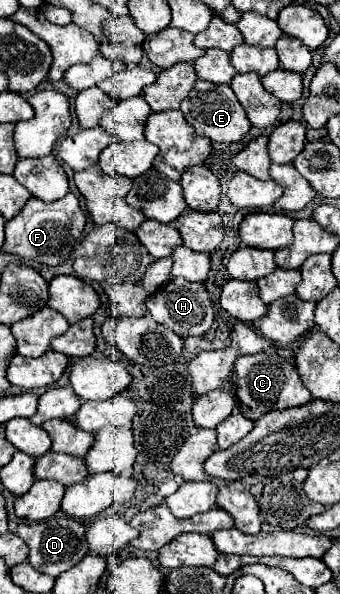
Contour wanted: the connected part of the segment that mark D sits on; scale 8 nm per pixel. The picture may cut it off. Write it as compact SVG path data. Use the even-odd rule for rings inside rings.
M55 514L45 522L33 524L19 524L17 536L29 546L29 564L43 574L57 578L61 572L75 566L83 556L87 556L87 540L85 540L85 524L77 522L75 518Z

